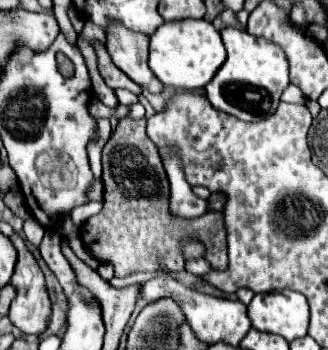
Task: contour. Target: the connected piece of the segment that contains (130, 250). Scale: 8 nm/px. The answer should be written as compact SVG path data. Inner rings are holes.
M124 116L102 152L102 184L104 206L100 214L88 218L80 226L80 240L98 262L114 266L114 276L134 272L156 272L160 266L180 272L182 254L180 238L200 238L206 244L206 260L214 270L228 266L226 226L222 212L206 212L200 218L178 218L170 212L170 186L156 144L146 134L146 120ZM184 226L184 230L180 230Z

